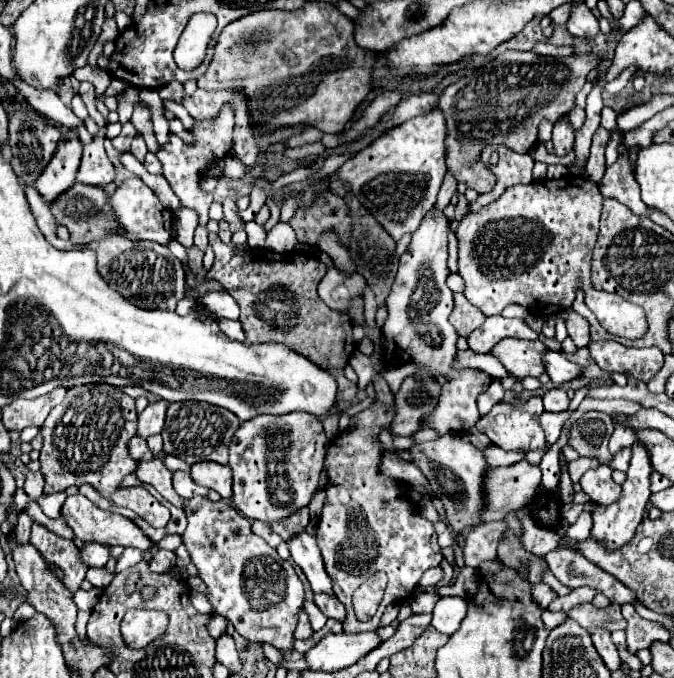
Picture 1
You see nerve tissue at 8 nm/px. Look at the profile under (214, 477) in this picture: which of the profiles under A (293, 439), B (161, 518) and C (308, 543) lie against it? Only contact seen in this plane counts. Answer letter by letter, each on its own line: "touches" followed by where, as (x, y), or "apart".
A: touches (232, 479)
B: apart
C: apart

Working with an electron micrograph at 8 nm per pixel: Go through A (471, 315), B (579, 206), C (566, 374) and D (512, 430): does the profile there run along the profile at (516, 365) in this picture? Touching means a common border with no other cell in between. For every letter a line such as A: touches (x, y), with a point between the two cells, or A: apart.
A: apart
B: apart
C: touches (541, 359)
D: apart

